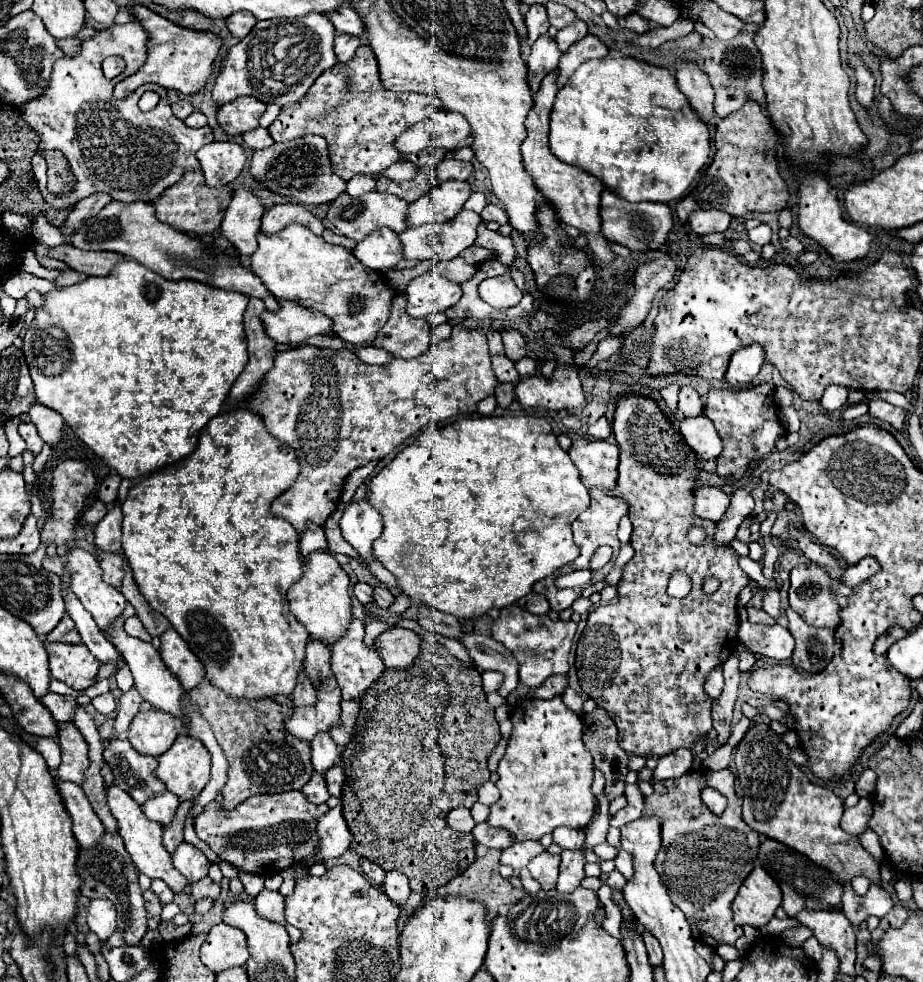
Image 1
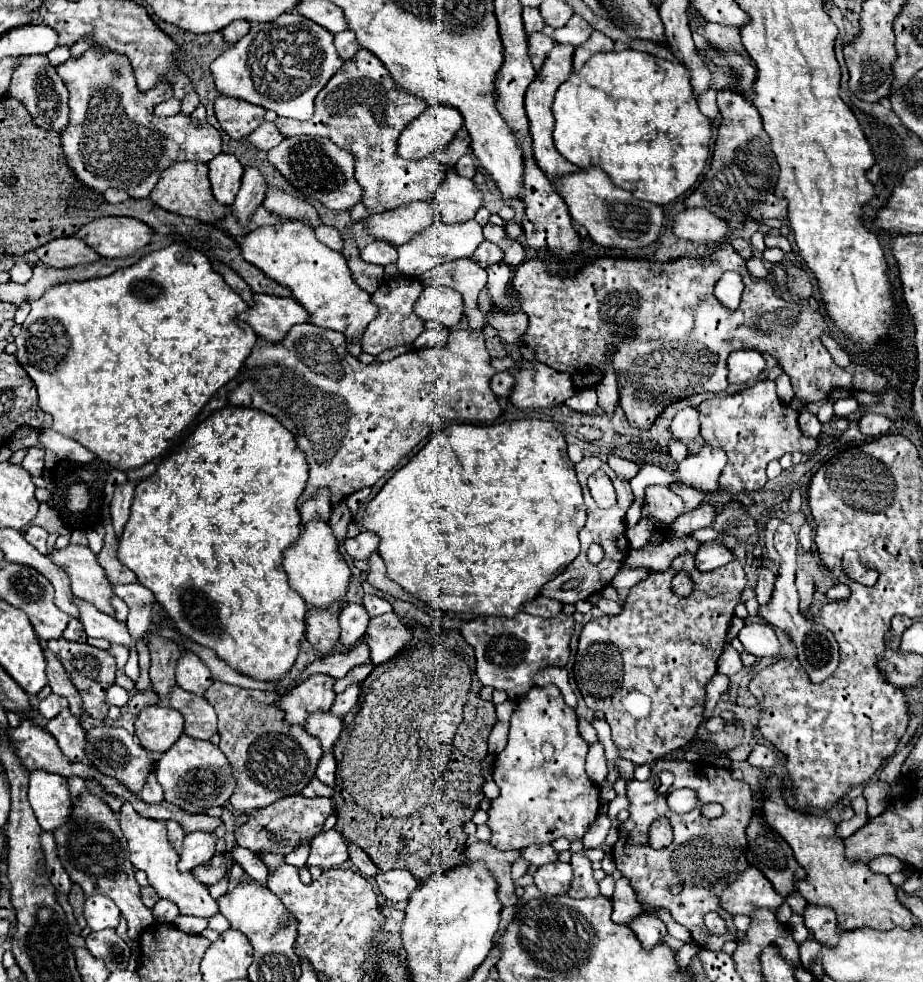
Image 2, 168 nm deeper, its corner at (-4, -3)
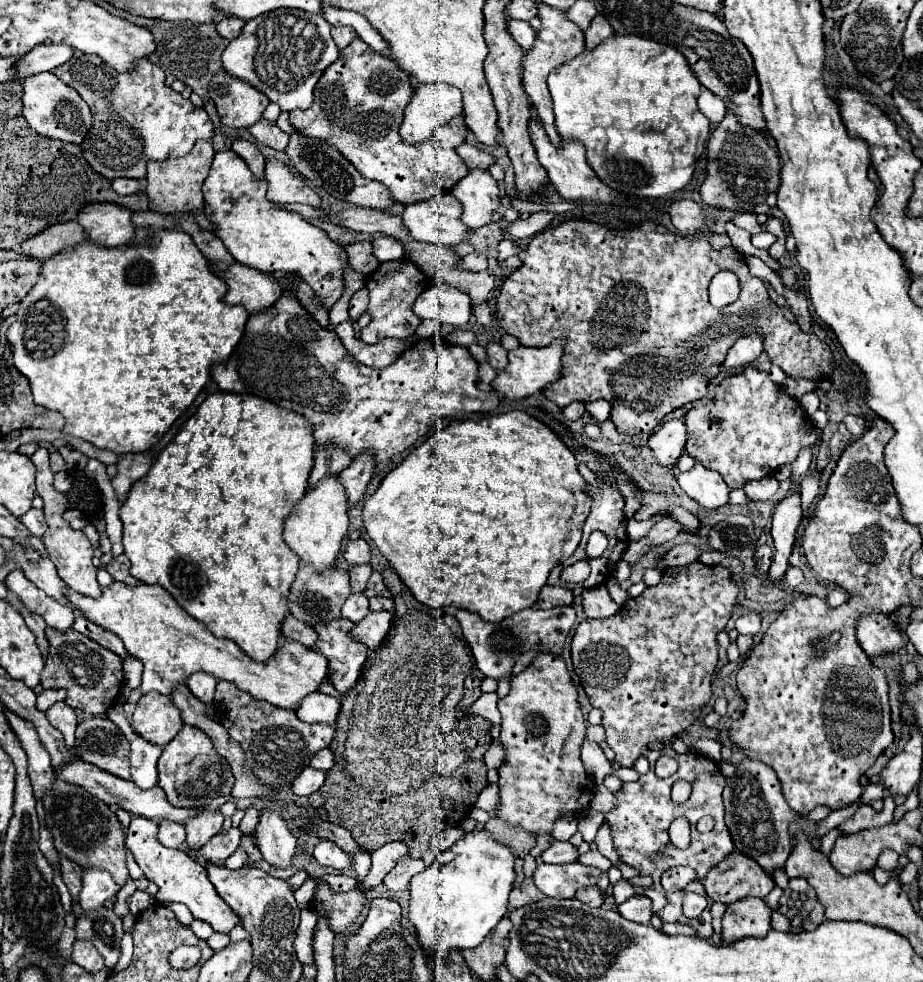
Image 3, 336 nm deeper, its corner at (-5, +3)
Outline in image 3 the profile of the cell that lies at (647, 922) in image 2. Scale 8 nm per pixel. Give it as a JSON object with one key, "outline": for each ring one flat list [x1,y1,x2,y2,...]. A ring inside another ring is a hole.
{"outline":[[633,895,629,897,627,901,619,903,617,905,617,911,629,919,629,921,635,921,635,923,649,923,653,911,651,911,651,899,645,897,645,895]]}

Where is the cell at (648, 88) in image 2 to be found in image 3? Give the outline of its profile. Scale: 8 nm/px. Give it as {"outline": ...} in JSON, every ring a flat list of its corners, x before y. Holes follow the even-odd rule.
{"outline":[[611,35,601,41,599,47,591,51,585,49,553,69,547,81,553,97,557,131,565,139,577,139,585,145,589,165,607,187,625,195,655,199,679,191,691,181,695,153,700,149,697,143,705,145,711,133,711,123,697,107,701,83,677,49,643,37]]}

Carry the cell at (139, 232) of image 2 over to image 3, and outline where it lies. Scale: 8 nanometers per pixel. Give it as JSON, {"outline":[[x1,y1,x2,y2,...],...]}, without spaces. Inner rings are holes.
{"outline":[[89,203,79,211,79,223,99,245,121,247,135,237,131,211,117,203]]}

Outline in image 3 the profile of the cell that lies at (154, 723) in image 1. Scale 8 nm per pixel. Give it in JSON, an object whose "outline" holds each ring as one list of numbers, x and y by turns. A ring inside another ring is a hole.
{"outline":[[151,691,137,701,131,725,143,739,163,747,181,731,183,721,169,697]]}

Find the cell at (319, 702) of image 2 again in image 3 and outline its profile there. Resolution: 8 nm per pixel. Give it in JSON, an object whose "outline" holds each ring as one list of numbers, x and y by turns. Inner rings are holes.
{"outline":[[111,583,101,589,99,599,83,597,73,589,65,589,65,597,87,617,91,623,115,633,131,657,143,663,141,693,159,691,171,695,179,685,185,685,191,673,205,671,217,679,225,679,249,693,257,701,267,701,283,709,295,709,299,701,317,691,327,677,327,659,309,647,285,639,281,647,265,663,253,661,235,641,217,639,203,623,193,619,177,601,159,585,129,587]]}

